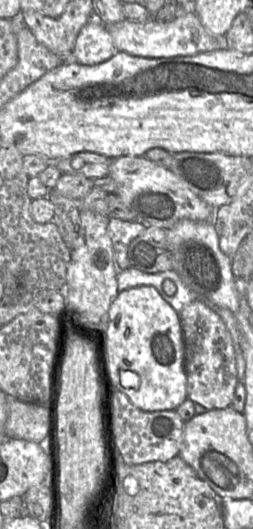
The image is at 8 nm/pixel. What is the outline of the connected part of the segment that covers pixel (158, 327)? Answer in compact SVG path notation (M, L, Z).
M142 285L117 294L107 313L104 343L112 386L115 390L124 393L135 407L146 412L175 410L186 400L187 379L179 314L154 287Z

